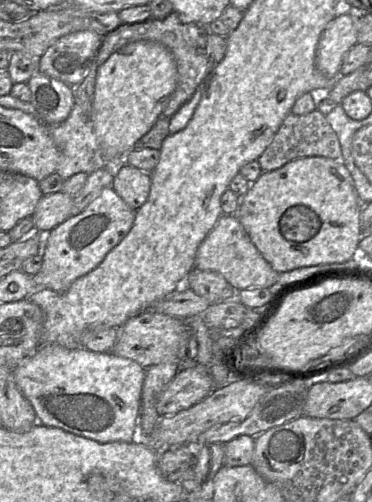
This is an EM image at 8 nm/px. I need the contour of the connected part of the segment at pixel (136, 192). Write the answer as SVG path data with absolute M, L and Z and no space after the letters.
M127 163L116 168L112 188L133 210L139 209L147 200L151 187L151 172L143 172Z

